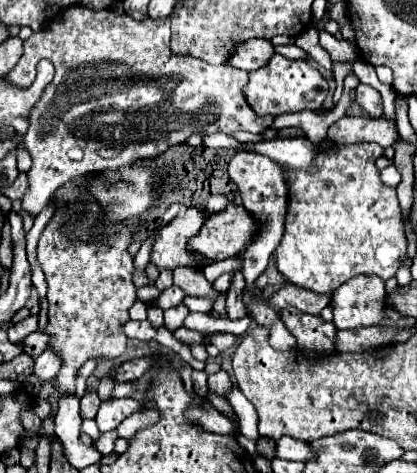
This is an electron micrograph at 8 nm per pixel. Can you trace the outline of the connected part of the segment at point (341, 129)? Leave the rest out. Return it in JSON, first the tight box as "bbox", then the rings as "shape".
{"bbox":[327,117,397,149],"shape":[[[341,117],[327,131],[327,139],[333,143],[363,143],[375,141],[383,149],[395,143],[397,123],[389,119],[371,119],[371,117]]]}

